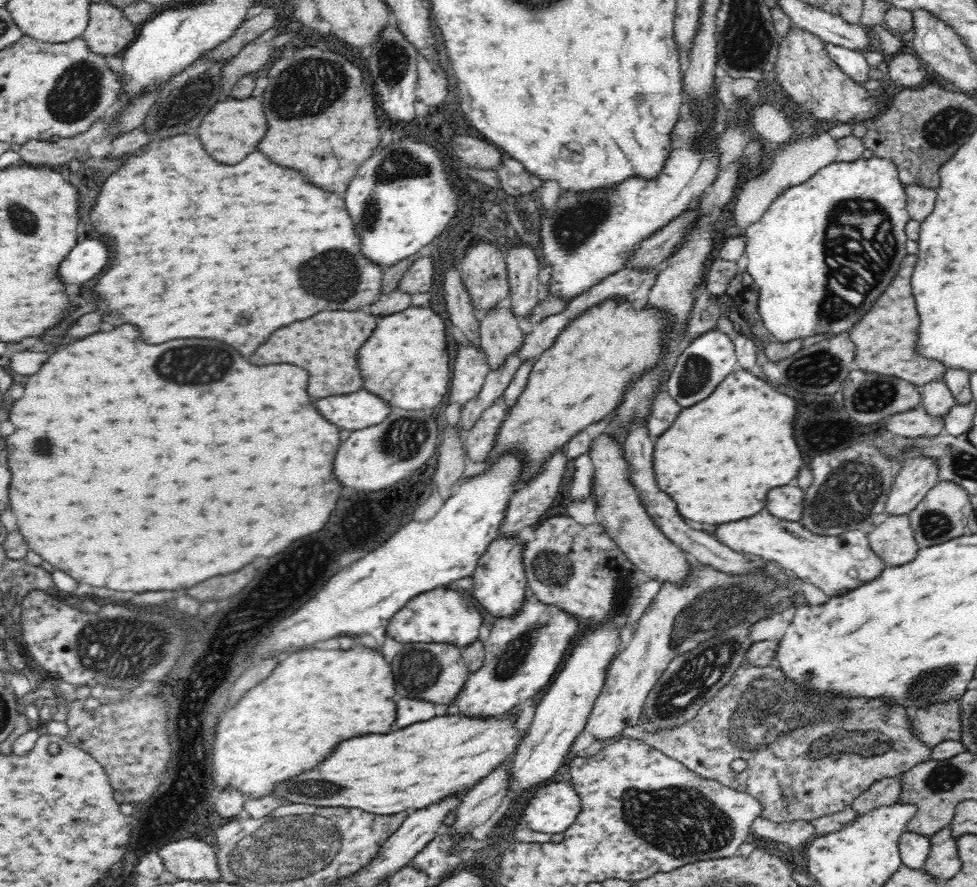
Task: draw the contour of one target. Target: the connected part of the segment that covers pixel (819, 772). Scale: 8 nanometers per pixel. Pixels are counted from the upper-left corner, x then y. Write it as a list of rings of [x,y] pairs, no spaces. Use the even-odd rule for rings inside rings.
[[[744,662],[741,667],[737,668],[732,680],[724,688],[721,688],[712,700],[703,704],[703,707],[692,720],[685,723],[682,728],[659,730],[657,734],[650,734],[636,725],[622,732],[620,736],[628,736],[644,741],[646,744],[661,750],[664,754],[679,760],[684,766],[687,766],[700,776],[718,781],[728,788],[736,789],[738,792],[748,793],[748,795],[756,797],[756,800],[760,801],[760,805],[762,805],[760,816],[774,823],[791,823],[795,820],[811,821],[821,816],[842,812],[847,806],[851,806],[854,799],[872,787],[876,781],[901,777],[904,772],[908,772],[916,764],[928,761],[931,758],[931,750],[913,734],[910,718],[902,707],[888,706],[884,704],[882,699],[879,701],[866,701],[866,699],[860,698],[828,700],[828,698],[818,698],[818,696],[810,693],[806,695],[806,693],[802,693],[800,689],[796,689],[790,681],[786,680],[786,677],[782,675],[782,671],[776,667],[776,664],[754,667],[754,665]],[[736,758],[743,758],[746,761],[746,768],[741,772],[736,772],[730,767],[730,764]]]

